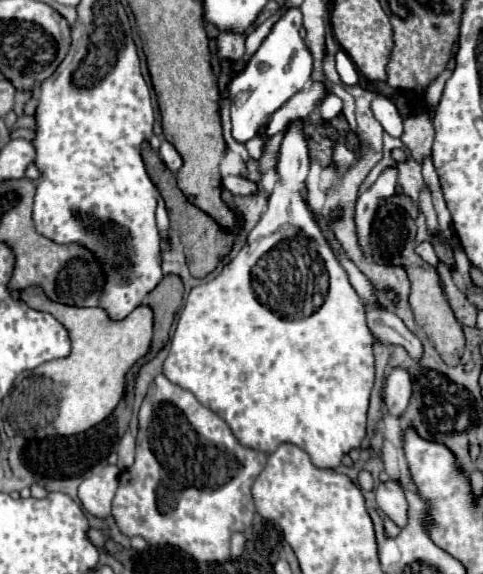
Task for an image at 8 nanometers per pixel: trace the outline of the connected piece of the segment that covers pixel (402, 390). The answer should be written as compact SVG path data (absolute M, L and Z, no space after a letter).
M394 367L390 375L386 377L384 385L384 403L390 413L402 415L408 407L408 401L412 397L412 379L410 373L402 367Z

